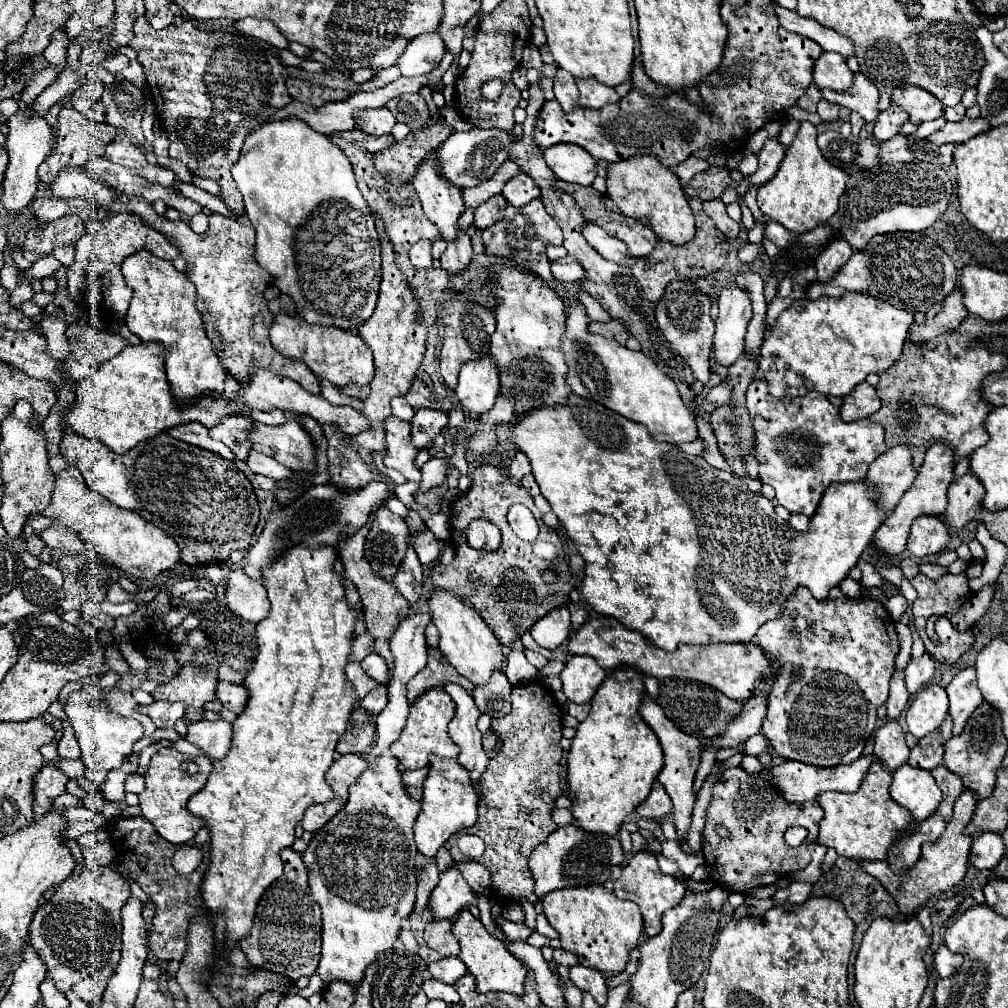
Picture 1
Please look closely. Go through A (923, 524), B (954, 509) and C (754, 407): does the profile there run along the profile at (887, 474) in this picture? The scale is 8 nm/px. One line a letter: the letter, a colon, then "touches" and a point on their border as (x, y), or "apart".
A: apart
B: apart
C: touches (874, 460)

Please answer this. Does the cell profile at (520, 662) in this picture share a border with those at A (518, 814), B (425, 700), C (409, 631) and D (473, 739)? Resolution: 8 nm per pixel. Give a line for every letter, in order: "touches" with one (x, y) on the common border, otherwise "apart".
A: touches (523, 682)
B: apart
C: apart
D: apart

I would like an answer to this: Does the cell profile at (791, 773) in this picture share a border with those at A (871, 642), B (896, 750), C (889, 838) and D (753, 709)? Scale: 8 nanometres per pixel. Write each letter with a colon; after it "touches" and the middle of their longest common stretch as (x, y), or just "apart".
A: touches (824, 766)
B: touches (876, 756)
C: touches (858, 787)
D: apart

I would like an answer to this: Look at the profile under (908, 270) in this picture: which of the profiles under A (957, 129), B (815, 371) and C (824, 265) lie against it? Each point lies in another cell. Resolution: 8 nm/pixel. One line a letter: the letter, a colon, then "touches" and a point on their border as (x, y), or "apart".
A: apart
B: touches (868, 294)
C: touches (837, 270)

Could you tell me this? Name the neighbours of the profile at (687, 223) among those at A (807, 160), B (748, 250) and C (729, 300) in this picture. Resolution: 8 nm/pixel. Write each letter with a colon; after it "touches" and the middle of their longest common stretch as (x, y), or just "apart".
A: apart
B: apart
C: apart

